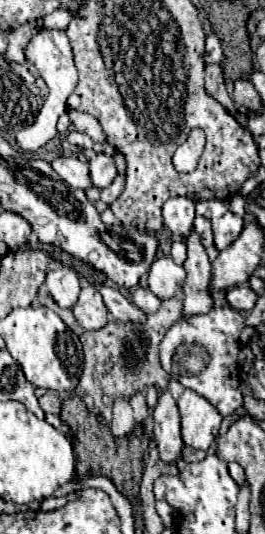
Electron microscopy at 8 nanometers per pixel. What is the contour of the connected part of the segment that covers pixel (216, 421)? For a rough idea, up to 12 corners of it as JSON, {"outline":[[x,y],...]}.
{"outline":[[193,389],[177,399],[185,445],[209,449],[221,413]]}

